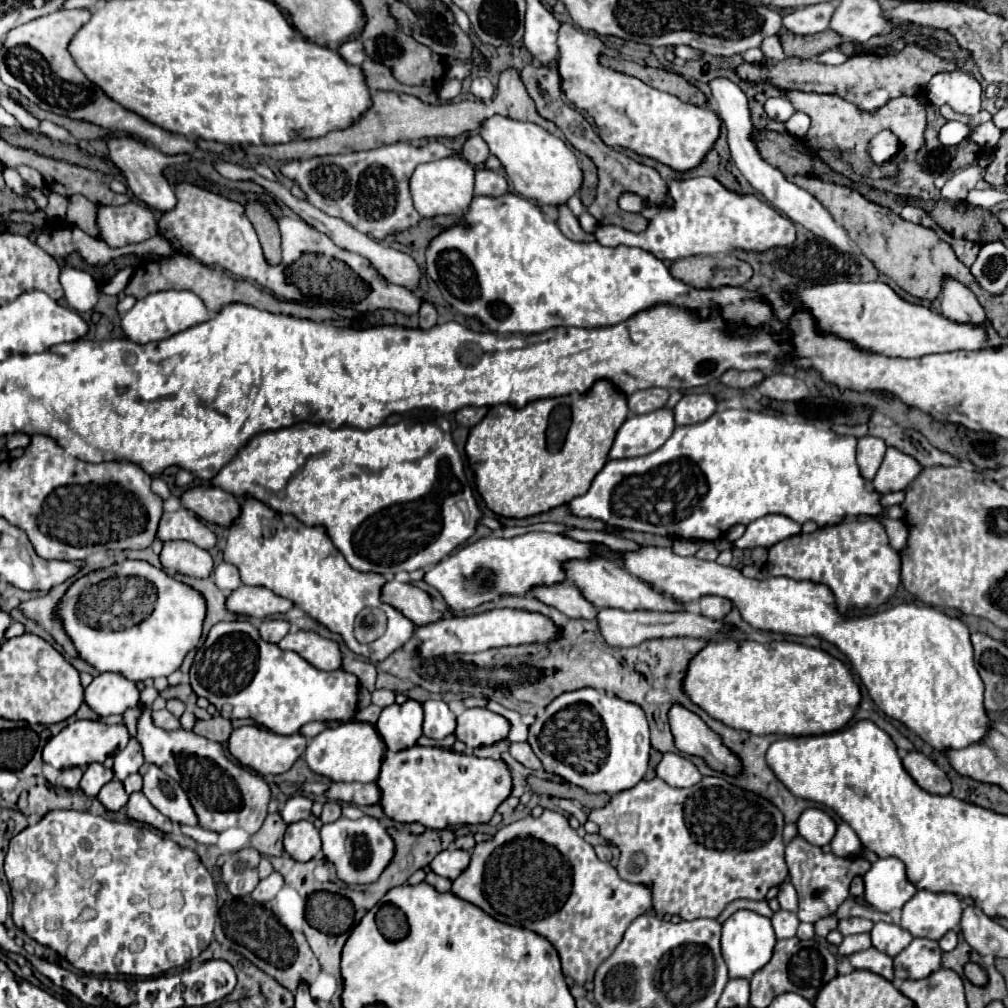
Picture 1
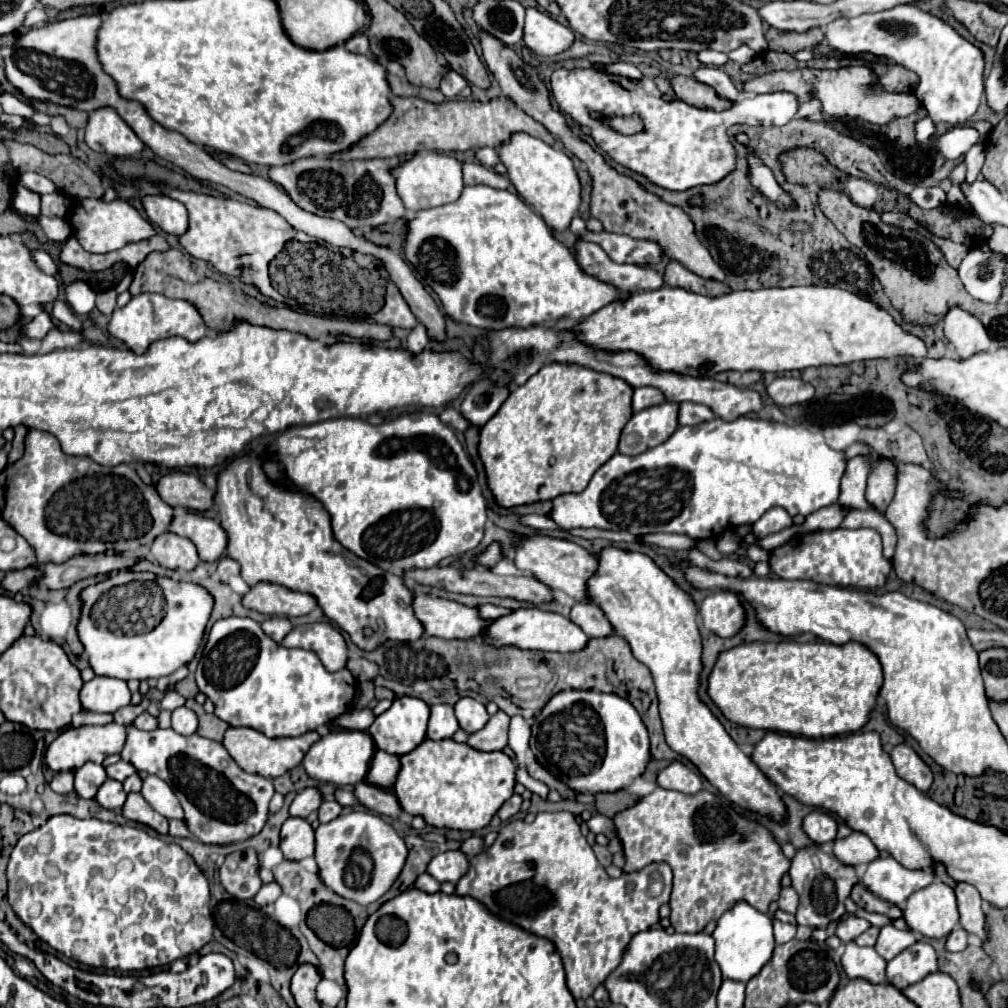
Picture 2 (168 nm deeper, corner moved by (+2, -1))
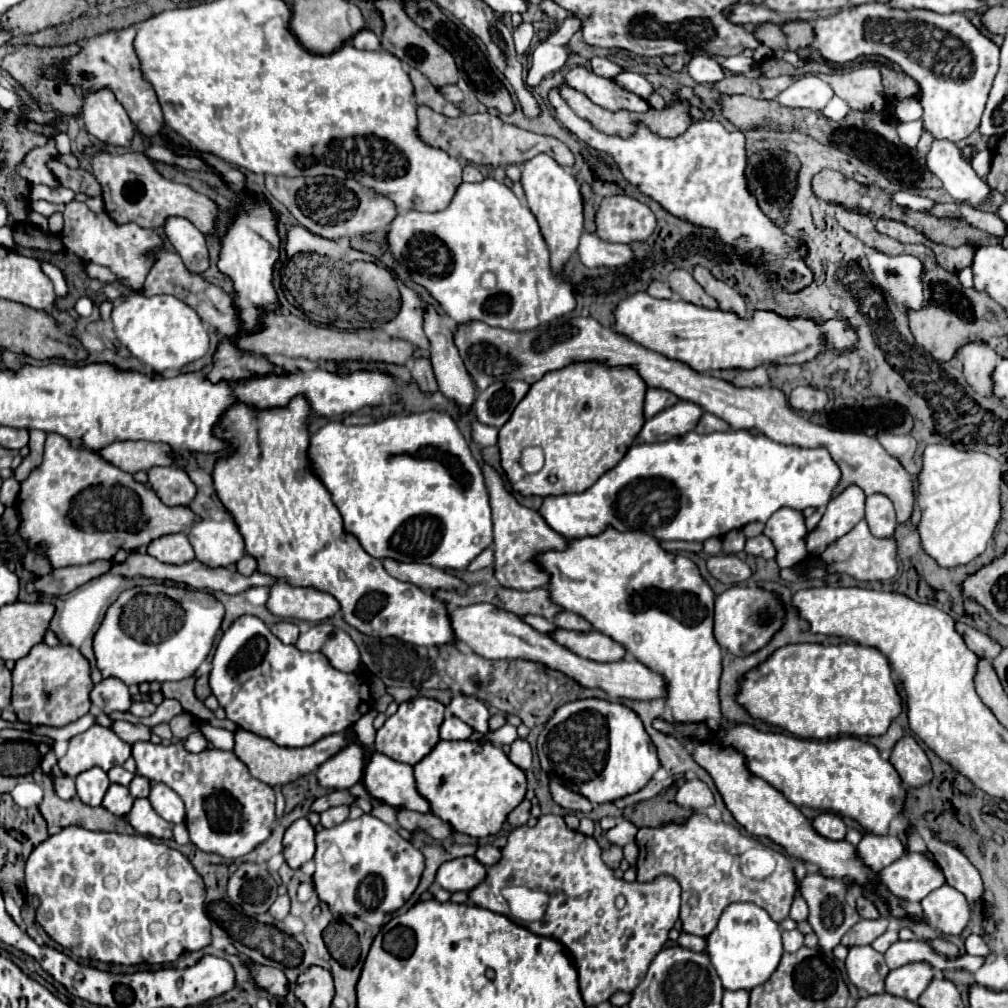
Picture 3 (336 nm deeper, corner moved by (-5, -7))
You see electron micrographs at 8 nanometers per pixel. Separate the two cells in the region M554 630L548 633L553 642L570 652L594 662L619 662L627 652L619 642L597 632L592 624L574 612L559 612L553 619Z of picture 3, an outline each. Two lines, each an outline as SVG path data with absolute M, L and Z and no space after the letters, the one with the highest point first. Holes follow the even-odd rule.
M569 611L559 612L553 619L553 624L555 624L555 626L560 626L560 628L565 628L566 630L582 632L593 630L592 624L590 624L586 618Z
M555 626L554 630L548 633L548 636L552 638L553 642L568 648L576 656L594 660L594 662L619 662L628 656L619 642L615 642L609 636L594 629L582 632Z

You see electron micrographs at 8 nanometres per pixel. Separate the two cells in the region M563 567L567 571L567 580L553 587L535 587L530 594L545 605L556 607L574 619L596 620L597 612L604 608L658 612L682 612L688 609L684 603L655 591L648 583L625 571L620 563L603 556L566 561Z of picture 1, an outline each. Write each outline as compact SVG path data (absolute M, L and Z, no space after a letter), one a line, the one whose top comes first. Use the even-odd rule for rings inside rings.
M595 556L586 560L566 561L566 563L563 563L563 567L564 571L567 571L567 580L580 589L584 599L600 609L613 608L622 611L644 610L658 612L682 612L688 609L684 603L655 591L648 583L625 571L620 563L613 562L603 556Z
M569 580L553 587L535 587L530 594L545 605L556 607L574 619L596 620L597 612L601 611L599 607L584 599L580 589Z

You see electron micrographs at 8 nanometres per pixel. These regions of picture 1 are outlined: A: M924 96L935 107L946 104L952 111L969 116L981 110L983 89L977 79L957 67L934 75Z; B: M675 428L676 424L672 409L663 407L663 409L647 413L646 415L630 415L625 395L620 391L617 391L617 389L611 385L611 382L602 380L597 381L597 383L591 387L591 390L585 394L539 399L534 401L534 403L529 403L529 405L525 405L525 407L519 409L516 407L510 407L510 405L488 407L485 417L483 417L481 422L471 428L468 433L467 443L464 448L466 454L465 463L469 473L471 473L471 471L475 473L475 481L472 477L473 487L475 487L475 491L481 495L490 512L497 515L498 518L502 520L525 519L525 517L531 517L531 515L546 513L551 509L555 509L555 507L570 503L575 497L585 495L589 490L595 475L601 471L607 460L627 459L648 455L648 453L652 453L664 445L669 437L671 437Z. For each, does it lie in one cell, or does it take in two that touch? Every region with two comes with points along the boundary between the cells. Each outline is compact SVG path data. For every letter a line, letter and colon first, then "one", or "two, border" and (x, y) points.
A: one
B: two, border (629, 414), (615, 433), (607, 453), (608, 459)

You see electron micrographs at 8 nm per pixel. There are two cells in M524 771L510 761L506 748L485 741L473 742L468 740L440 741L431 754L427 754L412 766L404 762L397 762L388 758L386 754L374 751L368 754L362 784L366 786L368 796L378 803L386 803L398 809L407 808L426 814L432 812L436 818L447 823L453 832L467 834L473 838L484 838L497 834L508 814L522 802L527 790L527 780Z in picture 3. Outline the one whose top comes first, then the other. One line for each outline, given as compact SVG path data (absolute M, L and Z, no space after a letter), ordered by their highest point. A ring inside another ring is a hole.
M468 740L440 741L431 754L427 754L413 766L416 790L430 803L430 811L436 818L447 823L453 832L467 834L473 838L484 838L497 834L508 814L522 802L527 790L527 778L524 771L510 761L506 748L485 741Z
M374 751L368 754L362 784L368 796L378 803L386 803L398 809L407 808L426 814L430 803L416 790L413 766L388 758L386 754Z

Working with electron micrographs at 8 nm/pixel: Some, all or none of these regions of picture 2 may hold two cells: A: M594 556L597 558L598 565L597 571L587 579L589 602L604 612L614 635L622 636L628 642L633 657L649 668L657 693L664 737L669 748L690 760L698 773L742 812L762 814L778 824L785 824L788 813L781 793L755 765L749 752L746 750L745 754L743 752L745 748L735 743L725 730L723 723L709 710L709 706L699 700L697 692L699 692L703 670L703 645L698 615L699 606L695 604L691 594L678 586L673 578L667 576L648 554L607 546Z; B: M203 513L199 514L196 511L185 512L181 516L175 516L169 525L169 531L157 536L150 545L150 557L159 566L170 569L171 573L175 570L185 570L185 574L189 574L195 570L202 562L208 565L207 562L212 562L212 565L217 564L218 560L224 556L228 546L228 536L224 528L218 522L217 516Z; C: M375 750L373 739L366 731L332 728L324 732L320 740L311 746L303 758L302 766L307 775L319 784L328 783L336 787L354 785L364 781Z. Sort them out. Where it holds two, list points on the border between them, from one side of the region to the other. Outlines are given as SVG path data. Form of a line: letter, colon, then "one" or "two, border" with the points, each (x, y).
A: one
B: two, border (169, 531), (186, 537), (194, 545), (198, 558), (201, 561)
C: one

